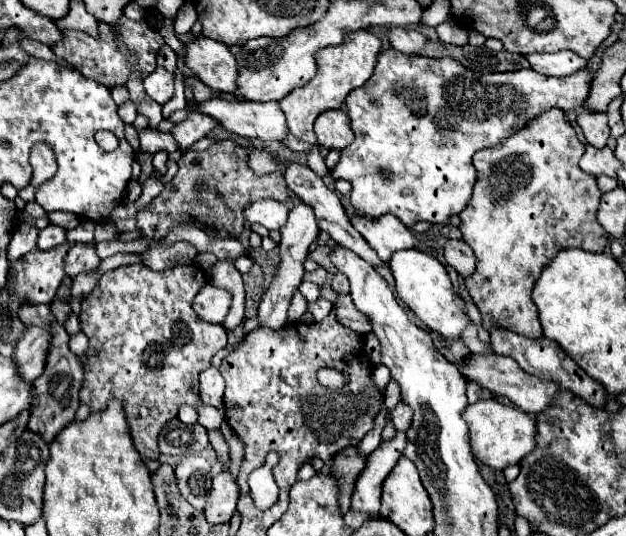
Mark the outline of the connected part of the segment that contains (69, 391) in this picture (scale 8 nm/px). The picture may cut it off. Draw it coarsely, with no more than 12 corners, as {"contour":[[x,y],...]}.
{"contour":[[53,327],[35,379],[31,431],[47,443],[73,421],[85,371]]}

